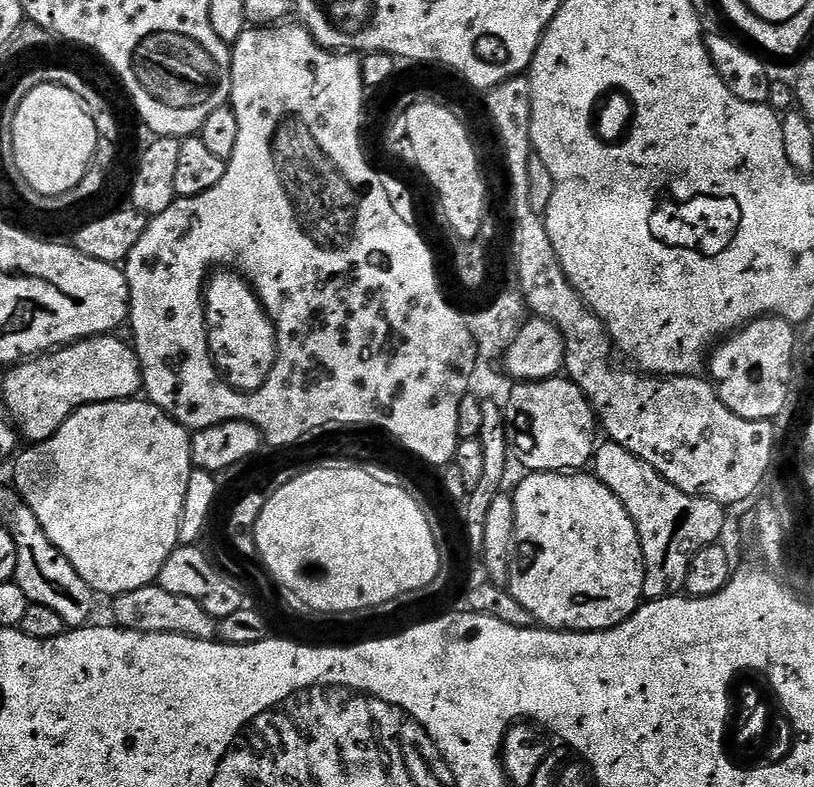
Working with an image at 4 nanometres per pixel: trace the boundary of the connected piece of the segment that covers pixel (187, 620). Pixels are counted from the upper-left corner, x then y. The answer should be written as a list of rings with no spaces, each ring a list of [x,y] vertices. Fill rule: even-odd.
[[[159,583],[147,584],[138,590],[123,592],[111,601],[112,616],[119,627],[131,632],[149,632],[150,634],[178,634],[199,640],[215,640],[218,636],[218,621],[194,598],[186,598],[183,594],[170,594],[170,590],[162,590]]]

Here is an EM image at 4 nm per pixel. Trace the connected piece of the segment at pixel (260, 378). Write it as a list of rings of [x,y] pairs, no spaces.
[[[217,271],[206,284],[204,323],[208,325],[208,350],[221,377],[239,392],[253,392],[261,388],[266,378],[270,378],[270,370],[276,361],[276,328],[268,319],[268,311],[260,305],[252,285],[235,271]]]

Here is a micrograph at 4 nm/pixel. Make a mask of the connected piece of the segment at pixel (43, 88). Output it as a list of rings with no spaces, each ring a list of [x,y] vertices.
[[[40,85],[30,91],[18,106],[17,116],[14,118],[10,131],[12,137],[12,156],[16,159],[15,171],[20,172],[22,178],[42,195],[62,195],[74,189],[83,180],[91,167],[96,154],[96,144],[100,140],[98,130],[95,129],[94,118],[84,101],[70,89],[62,85]]]

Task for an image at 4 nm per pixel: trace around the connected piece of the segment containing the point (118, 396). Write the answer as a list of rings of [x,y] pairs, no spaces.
[[[116,334],[107,336],[89,336],[86,340],[78,340],[75,344],[65,344],[63,348],[58,348],[50,352],[43,353],[39,356],[34,356],[26,360],[20,361],[19,364],[11,365],[7,369],[8,372],[4,376],[4,400],[3,405],[8,408],[9,415],[14,419],[18,432],[21,437],[24,436],[28,442],[32,444],[41,444],[46,438],[54,435],[62,426],[62,422],[77,412],[80,408],[85,408],[87,404],[105,404],[111,400],[130,400],[133,399],[141,391],[142,385],[140,382],[140,363],[136,357],[136,349],[132,347],[128,340],[120,340]]]

